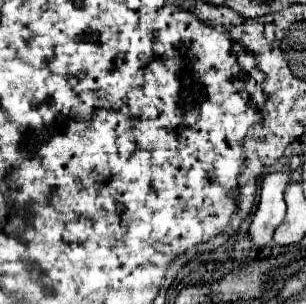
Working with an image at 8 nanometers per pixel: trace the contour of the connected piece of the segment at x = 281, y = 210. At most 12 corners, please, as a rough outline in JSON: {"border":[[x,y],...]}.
{"border":[[290,171],[264,175],[250,225],[256,247],[272,241],[286,215]]}

